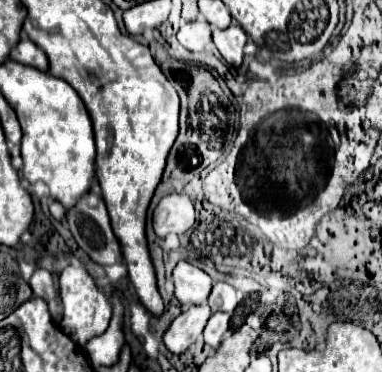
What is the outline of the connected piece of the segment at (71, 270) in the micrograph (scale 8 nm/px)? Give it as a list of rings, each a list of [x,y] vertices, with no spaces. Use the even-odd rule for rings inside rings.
[[[68,265],[60,275],[60,295],[64,303],[64,317],[60,321],[60,329],[78,345],[84,347],[92,337],[102,335],[108,329],[108,321],[112,315],[112,307],[108,297],[96,287],[94,279],[82,265]]]

